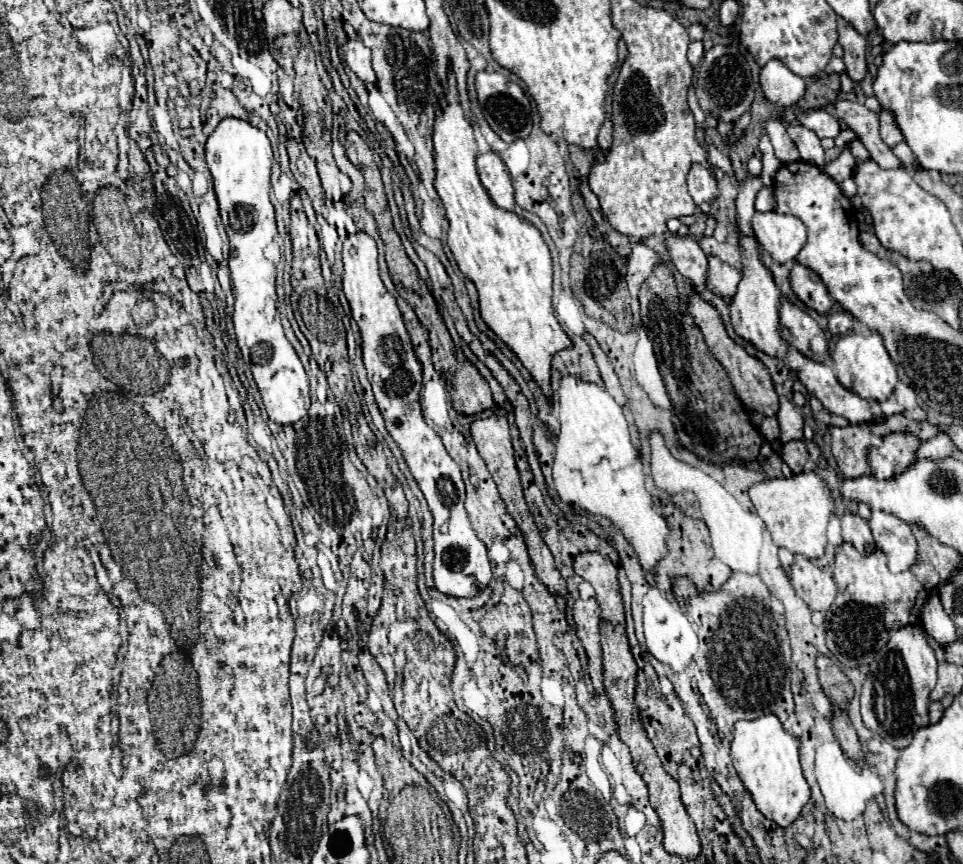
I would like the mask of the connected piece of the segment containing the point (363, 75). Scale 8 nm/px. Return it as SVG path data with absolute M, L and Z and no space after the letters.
M348 41L344 45L344 55L348 67L364 81L364 83L376 83L376 73L370 63L370 49L366 49L360 41Z

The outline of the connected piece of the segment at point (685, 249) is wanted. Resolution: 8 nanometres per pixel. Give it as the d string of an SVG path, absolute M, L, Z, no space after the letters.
M672 237L666 241L666 249L670 255L670 261L676 265L676 269L692 281L692 285L702 291L708 281L708 257L698 245L698 239L694 237Z

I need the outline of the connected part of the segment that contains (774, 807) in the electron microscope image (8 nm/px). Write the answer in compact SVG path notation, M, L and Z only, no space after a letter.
M772 713L758 719L736 721L734 741L732 741L732 761L744 781L746 789L752 793L756 807L764 817L780 827L788 827L802 811L810 799L810 785L806 783L800 767L800 739L788 733L780 719Z

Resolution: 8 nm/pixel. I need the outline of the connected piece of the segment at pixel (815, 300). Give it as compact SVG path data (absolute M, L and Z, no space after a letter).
M796 263L790 273L790 283L800 301L804 301L808 307L816 309L820 315L826 315L832 307L832 297L826 291L826 285L822 283L820 275L812 269Z

